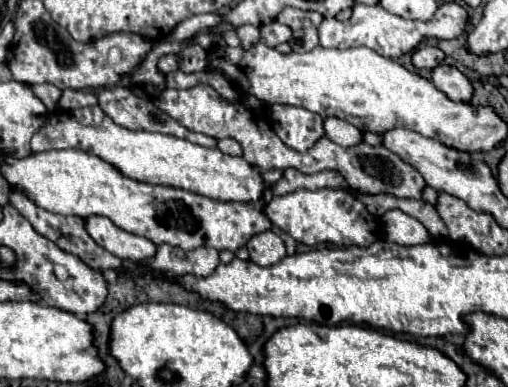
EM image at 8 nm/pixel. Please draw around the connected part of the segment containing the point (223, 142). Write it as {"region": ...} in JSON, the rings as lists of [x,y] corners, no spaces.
{"region":[[[220,139],[220,141],[218,141],[218,149],[220,149],[222,153],[234,155],[234,157],[240,157],[240,155],[242,155],[242,149],[240,149],[240,145],[238,145],[234,139]]]}

